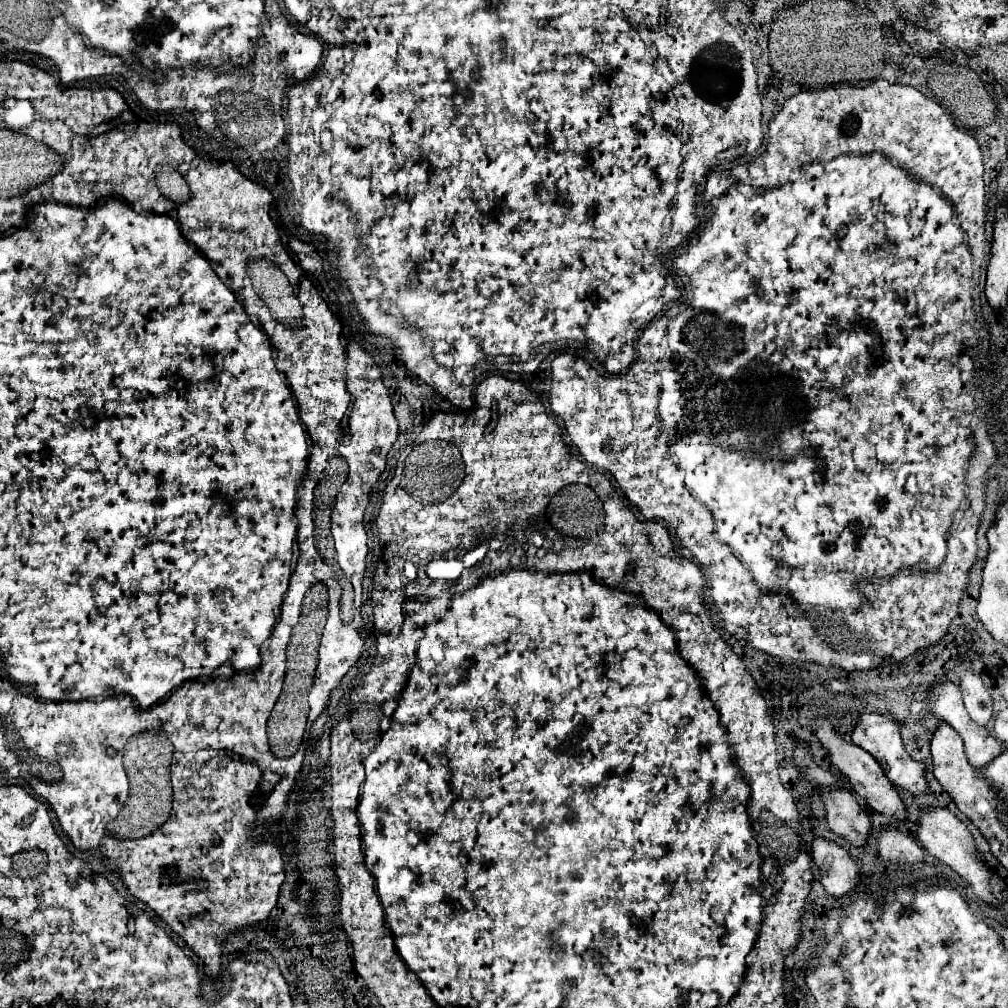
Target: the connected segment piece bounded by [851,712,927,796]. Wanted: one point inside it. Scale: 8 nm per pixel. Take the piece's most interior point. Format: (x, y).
(879, 734)

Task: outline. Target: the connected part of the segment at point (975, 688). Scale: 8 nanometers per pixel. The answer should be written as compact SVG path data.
M965 670L959 676L959 688L963 694L965 708L977 724L985 726L991 720L993 706L991 706L991 696L983 684L979 684L979 676L973 670Z

